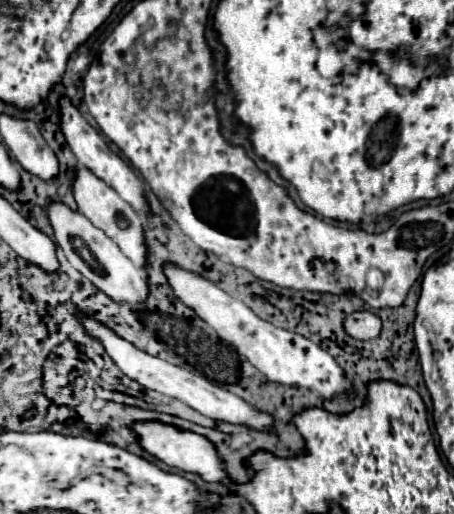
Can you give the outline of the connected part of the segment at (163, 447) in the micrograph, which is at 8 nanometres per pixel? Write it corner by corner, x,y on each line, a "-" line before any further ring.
158,421
136,423
134,425
134,431
138,435
140,447
144,447
150,455
154,455
156,459
164,461
166,465
176,467
176,469
182,469
182,471
188,471
188,473
198,473
198,475
202,475
204,481
220,481
220,483
228,485
224,467
222,467
222,463
220,463
220,459
216,455
214,445
208,439
204,439
204,437
200,437
196,433
180,431
180,429
170,427
170,425
162,425

